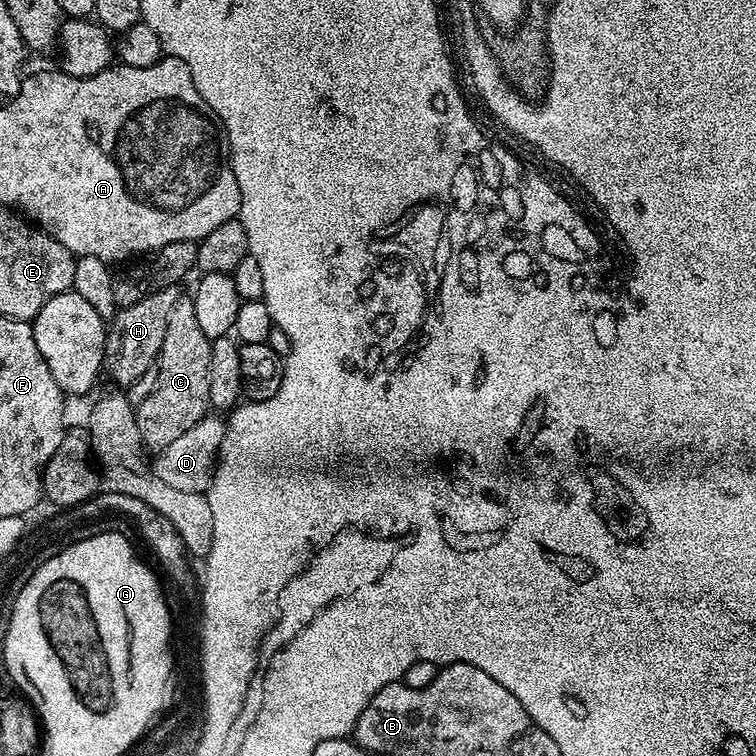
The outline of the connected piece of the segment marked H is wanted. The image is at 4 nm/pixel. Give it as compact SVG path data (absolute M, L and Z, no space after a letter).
M175 287L160 289L156 293L144 296L133 305L126 305L111 317L110 327L104 342L104 363L106 372L117 380L121 389L128 389L146 370L154 367L162 350L162 338L166 338L166 322L170 319L170 310L182 299Z

